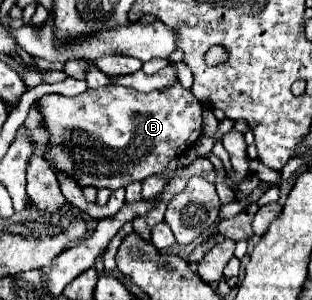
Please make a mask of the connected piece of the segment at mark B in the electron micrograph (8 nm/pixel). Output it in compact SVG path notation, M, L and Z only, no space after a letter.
M180 82L152 92L138 92L134 88L108 84L96 90L88 88L78 96L42 96L36 106L50 136L48 144L42 148L42 158L50 164L52 170L74 178L80 188L94 186L116 190L126 188L136 180L142 182L144 178L164 170L172 156L180 156L202 136L202 104Z

